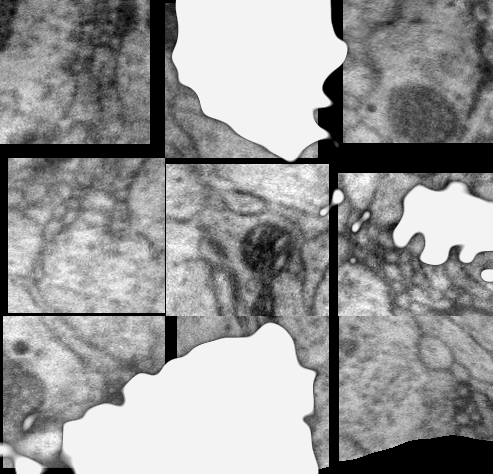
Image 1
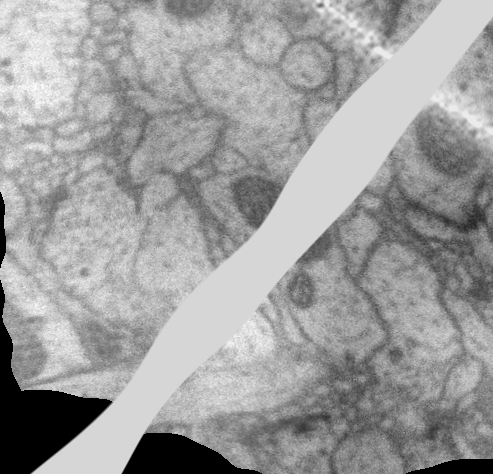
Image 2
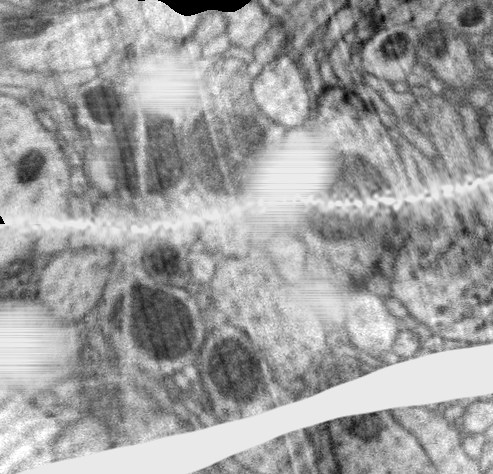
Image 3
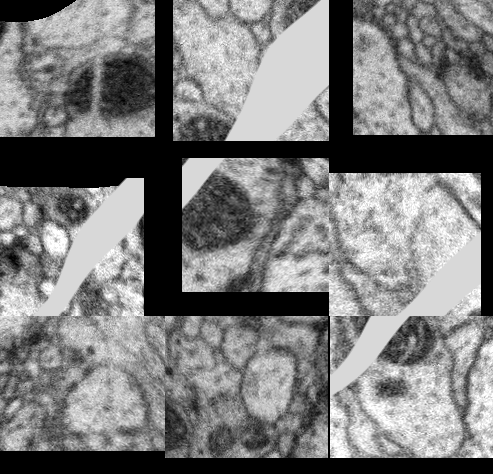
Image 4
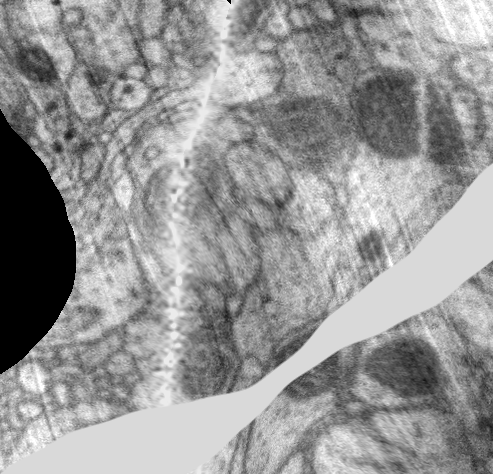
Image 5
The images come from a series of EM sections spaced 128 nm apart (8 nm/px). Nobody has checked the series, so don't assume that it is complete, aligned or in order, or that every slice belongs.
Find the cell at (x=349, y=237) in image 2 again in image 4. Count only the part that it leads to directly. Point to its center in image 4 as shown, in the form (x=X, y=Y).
(x=464, y=341)

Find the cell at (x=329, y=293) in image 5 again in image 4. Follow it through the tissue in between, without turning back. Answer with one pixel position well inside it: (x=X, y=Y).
(x=226, y=59)

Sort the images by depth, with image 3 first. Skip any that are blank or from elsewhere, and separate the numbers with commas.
3, 5, 4, 1, 2

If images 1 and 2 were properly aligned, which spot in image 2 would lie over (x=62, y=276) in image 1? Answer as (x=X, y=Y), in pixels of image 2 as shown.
(x=63, y=244)

